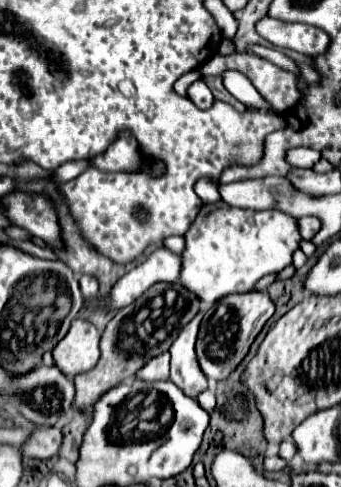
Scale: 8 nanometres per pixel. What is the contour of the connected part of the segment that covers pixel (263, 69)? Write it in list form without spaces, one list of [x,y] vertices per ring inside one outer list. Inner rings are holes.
[[[253,53],[223,55],[219,57],[219,67],[243,71],[277,113],[288,111],[300,99],[296,75]]]

